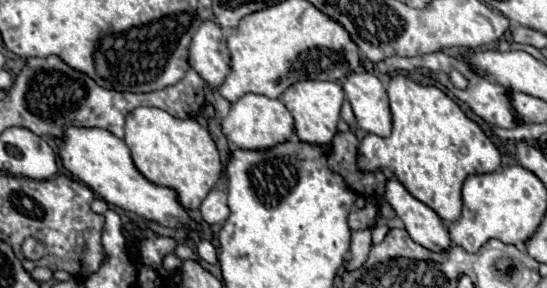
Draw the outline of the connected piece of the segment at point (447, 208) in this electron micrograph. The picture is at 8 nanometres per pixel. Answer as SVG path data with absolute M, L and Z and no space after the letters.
M396 74L390 78L386 92L392 110L392 134L388 138L376 134L364 136L358 154L360 170L390 170L414 198L430 206L442 220L458 220L462 212L462 182L470 174L494 172L500 166L500 150L438 86L422 86Z

